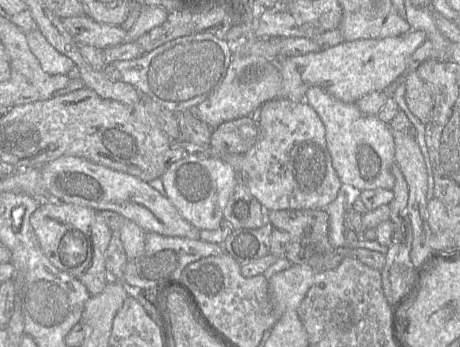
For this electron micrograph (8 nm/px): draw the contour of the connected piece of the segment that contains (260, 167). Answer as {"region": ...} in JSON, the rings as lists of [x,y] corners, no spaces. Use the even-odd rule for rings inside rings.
{"region":[[[286,98],[269,100],[256,113],[256,124],[257,142],[244,154],[239,181],[249,188],[266,211],[322,210],[336,199],[343,185],[332,166],[325,126],[316,111],[305,100],[300,102]]]}

